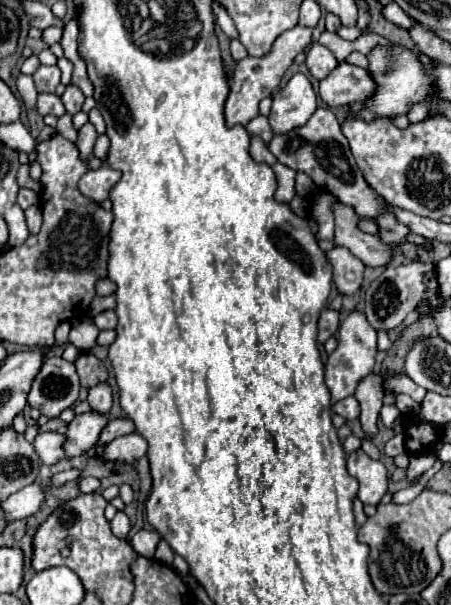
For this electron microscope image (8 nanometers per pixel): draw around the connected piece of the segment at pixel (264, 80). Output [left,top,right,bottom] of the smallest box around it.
[224,26,312,128]

